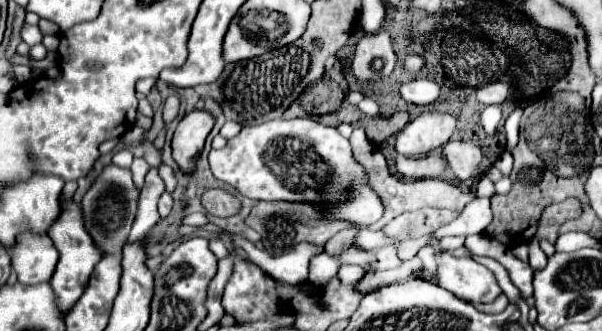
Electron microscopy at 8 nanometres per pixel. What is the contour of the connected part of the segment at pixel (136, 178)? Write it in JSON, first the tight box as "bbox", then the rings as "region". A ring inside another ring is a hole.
{"bbox":[131,158,150,189],"region":[[[134,158],[131,164],[131,173],[135,185],[142,189],[144,185],[145,175],[149,171],[150,166],[143,158]]]}

